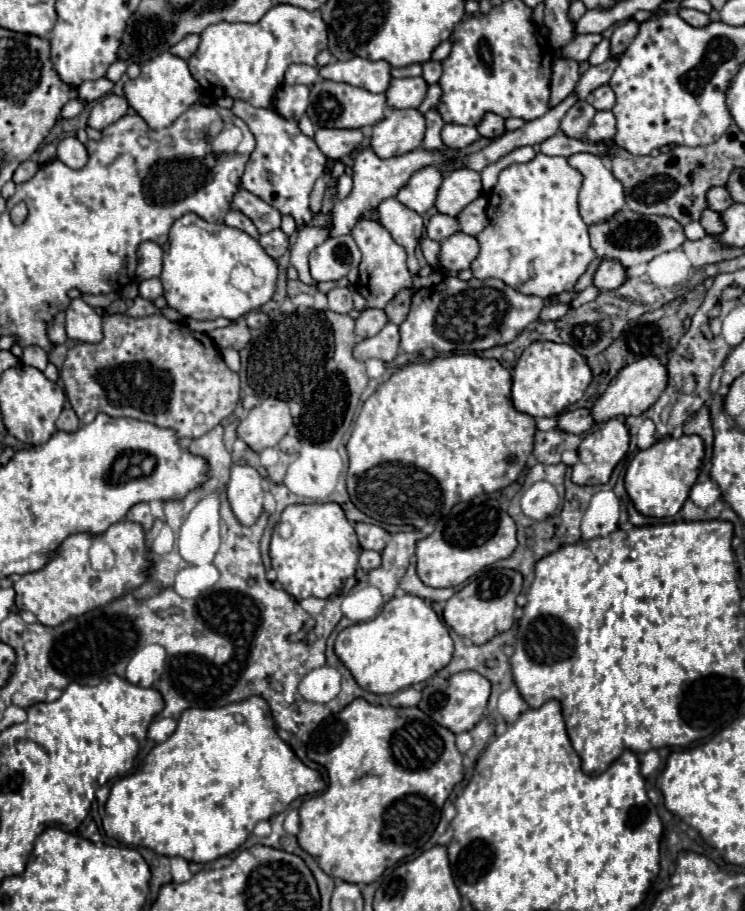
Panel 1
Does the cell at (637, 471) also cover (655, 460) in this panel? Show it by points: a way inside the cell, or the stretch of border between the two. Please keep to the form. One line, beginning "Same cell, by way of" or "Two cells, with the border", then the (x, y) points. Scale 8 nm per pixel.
Same cell, by way of (646, 467)

